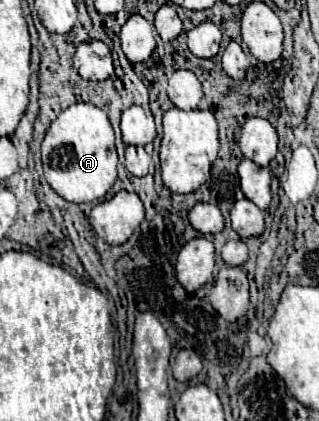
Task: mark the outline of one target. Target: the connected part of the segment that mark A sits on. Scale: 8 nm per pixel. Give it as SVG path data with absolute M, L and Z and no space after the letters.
M74 103L64 109L52 121L42 141L42 165L50 187L66 201L84 203L104 197L116 181L118 165L108 113L92 103Z

